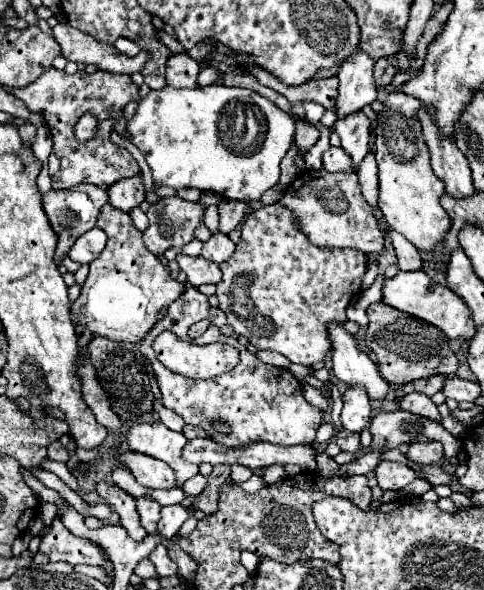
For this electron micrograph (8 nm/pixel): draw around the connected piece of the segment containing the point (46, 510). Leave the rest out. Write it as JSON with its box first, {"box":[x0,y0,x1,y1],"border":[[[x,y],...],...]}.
{"box":[40,502,57,526],"border":[[[42,502],[40,504],[40,518],[44,520],[44,524],[46,526],[50,526],[52,523],[52,520],[57,515],[57,508],[54,506],[54,504],[50,504],[48,502]]]}

